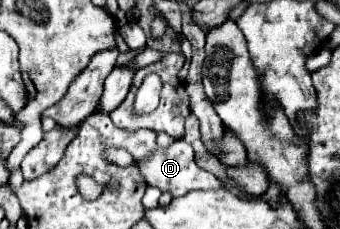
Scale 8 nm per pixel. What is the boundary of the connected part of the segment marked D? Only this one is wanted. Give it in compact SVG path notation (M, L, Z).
M175 140L169 148L157 148L147 158L141 158L139 172L143 174L147 186L155 186L161 192L169 192L173 198L179 198L191 190L211 190L221 186L221 182L211 172L205 172L195 164L193 148L185 140Z

